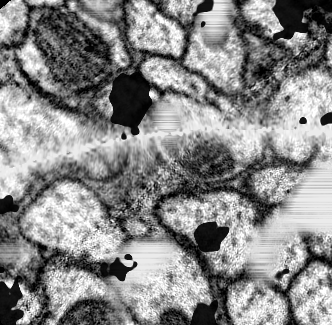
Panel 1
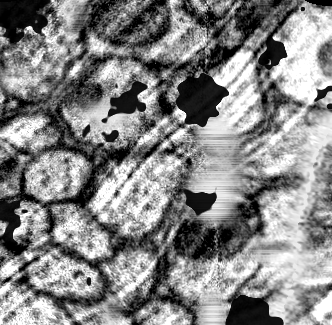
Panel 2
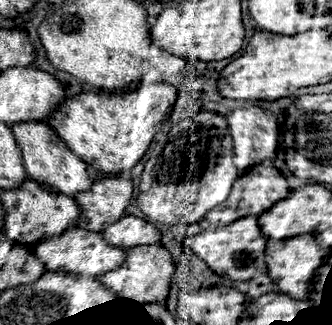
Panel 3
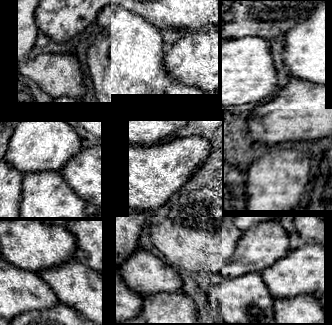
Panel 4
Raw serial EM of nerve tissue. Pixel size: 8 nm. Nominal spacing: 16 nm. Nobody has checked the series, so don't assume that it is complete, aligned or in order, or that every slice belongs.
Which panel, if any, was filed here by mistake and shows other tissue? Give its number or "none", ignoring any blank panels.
none

